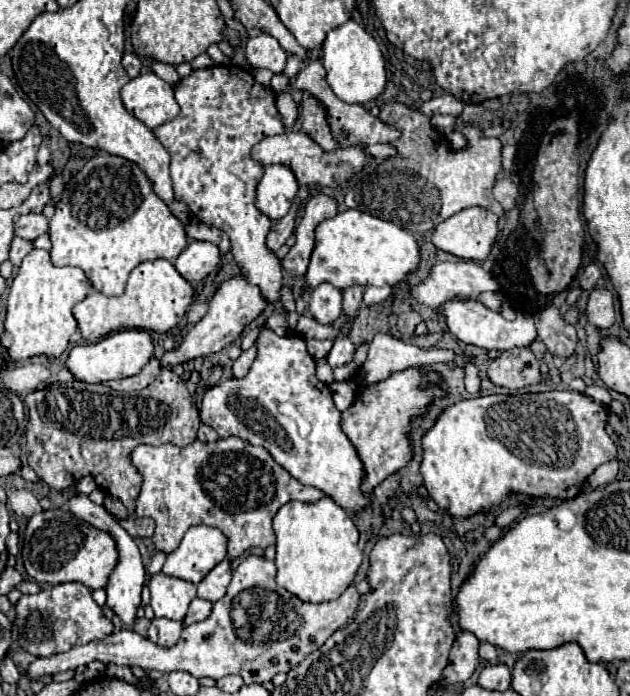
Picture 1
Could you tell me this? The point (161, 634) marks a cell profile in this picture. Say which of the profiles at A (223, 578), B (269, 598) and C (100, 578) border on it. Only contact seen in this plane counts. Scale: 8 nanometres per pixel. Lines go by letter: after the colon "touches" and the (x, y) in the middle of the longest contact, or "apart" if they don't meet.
A: apart
B: touches (164, 645)
C: apart

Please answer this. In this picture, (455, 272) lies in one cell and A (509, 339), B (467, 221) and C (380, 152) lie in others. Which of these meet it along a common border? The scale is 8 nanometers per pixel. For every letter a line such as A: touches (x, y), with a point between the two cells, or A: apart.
A: touches (458, 298)
B: touches (470, 259)
C: apart

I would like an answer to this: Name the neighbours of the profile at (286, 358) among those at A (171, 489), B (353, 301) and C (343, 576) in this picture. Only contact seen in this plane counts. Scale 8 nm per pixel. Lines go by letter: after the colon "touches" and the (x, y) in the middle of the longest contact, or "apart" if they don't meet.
A: touches (275, 461)
B: apart
C: touches (338, 504)

